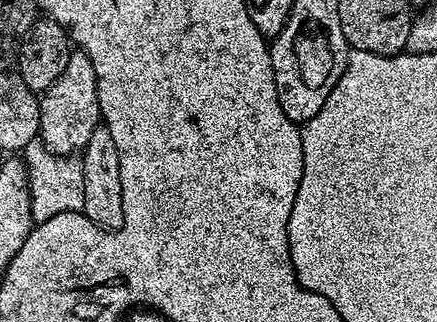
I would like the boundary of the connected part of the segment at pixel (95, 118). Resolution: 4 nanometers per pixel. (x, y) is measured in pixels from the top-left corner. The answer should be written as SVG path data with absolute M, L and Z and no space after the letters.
M79 49L73 50L66 63L66 73L54 81L47 91L39 96L40 134L45 146L58 155L75 156L83 152L90 133L101 126L100 106L98 105L98 81L94 77L94 65L90 57Z

